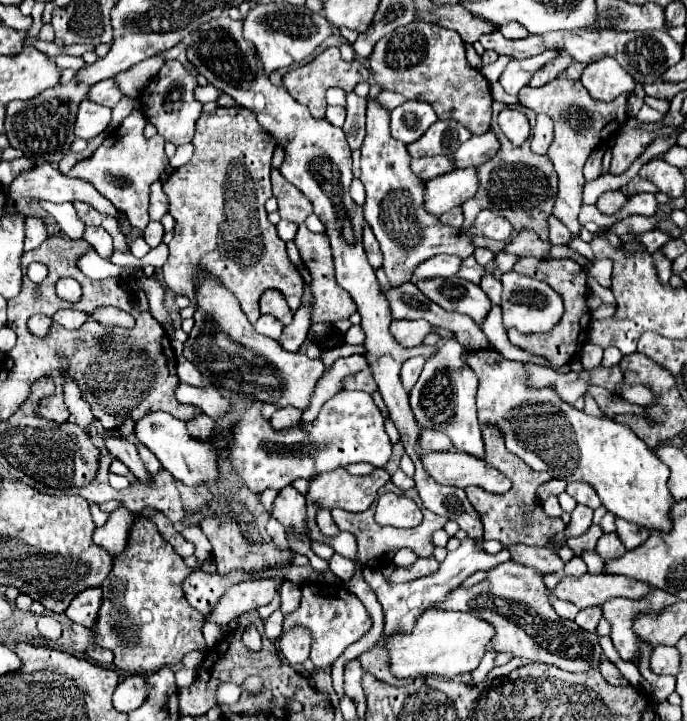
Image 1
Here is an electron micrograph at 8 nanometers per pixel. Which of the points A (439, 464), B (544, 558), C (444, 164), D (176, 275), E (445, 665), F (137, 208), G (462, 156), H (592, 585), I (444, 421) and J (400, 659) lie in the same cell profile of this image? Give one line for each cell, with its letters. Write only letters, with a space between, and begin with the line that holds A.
A
B
C
D
E J
F
G
H
I

